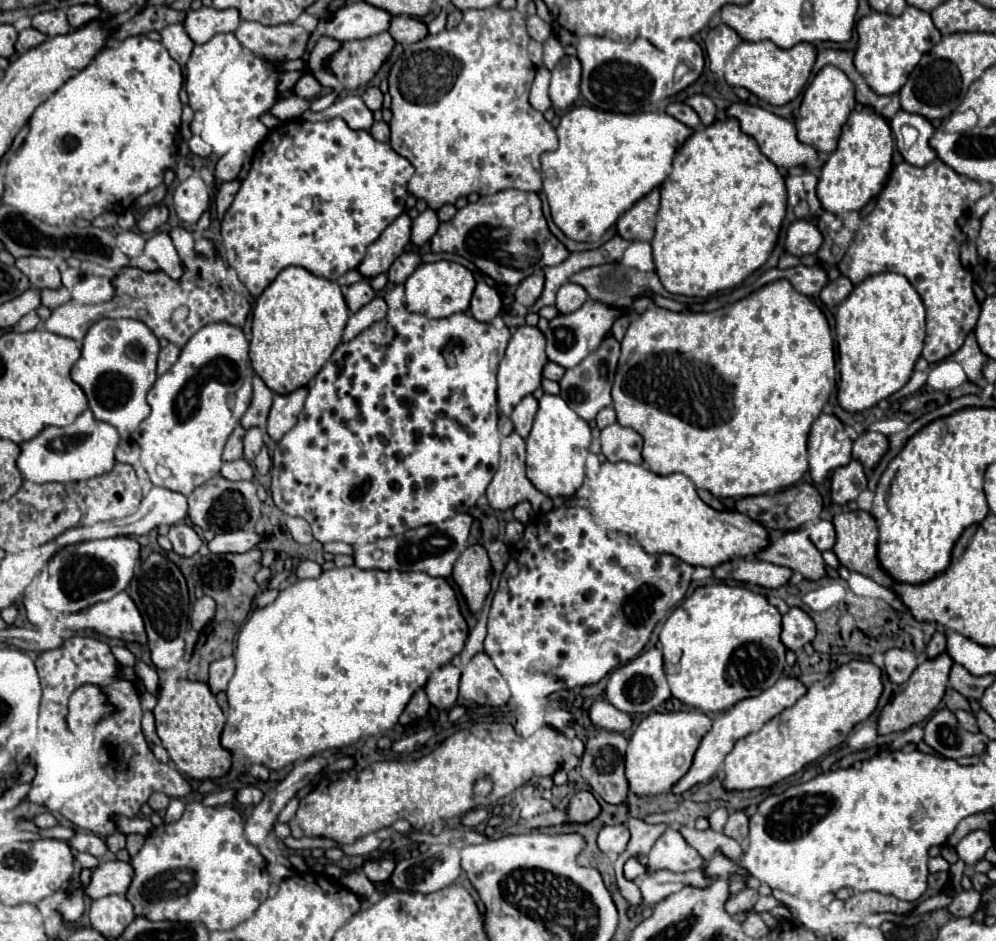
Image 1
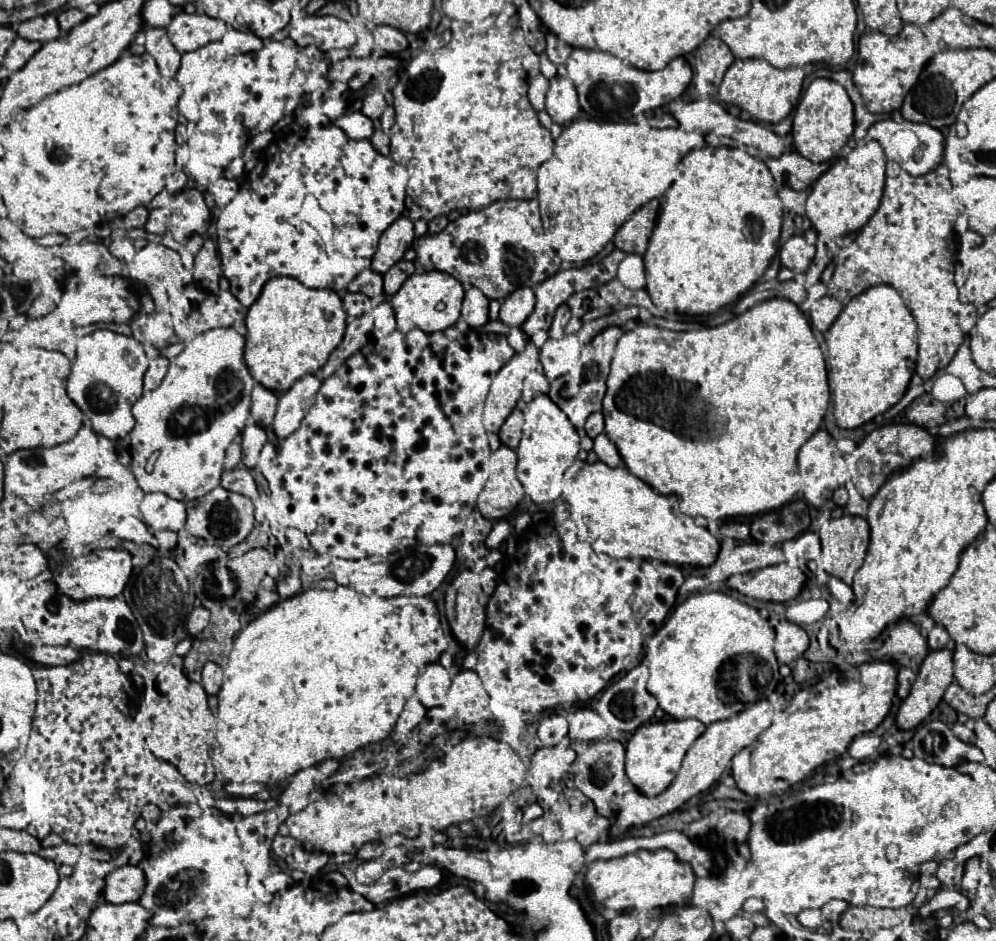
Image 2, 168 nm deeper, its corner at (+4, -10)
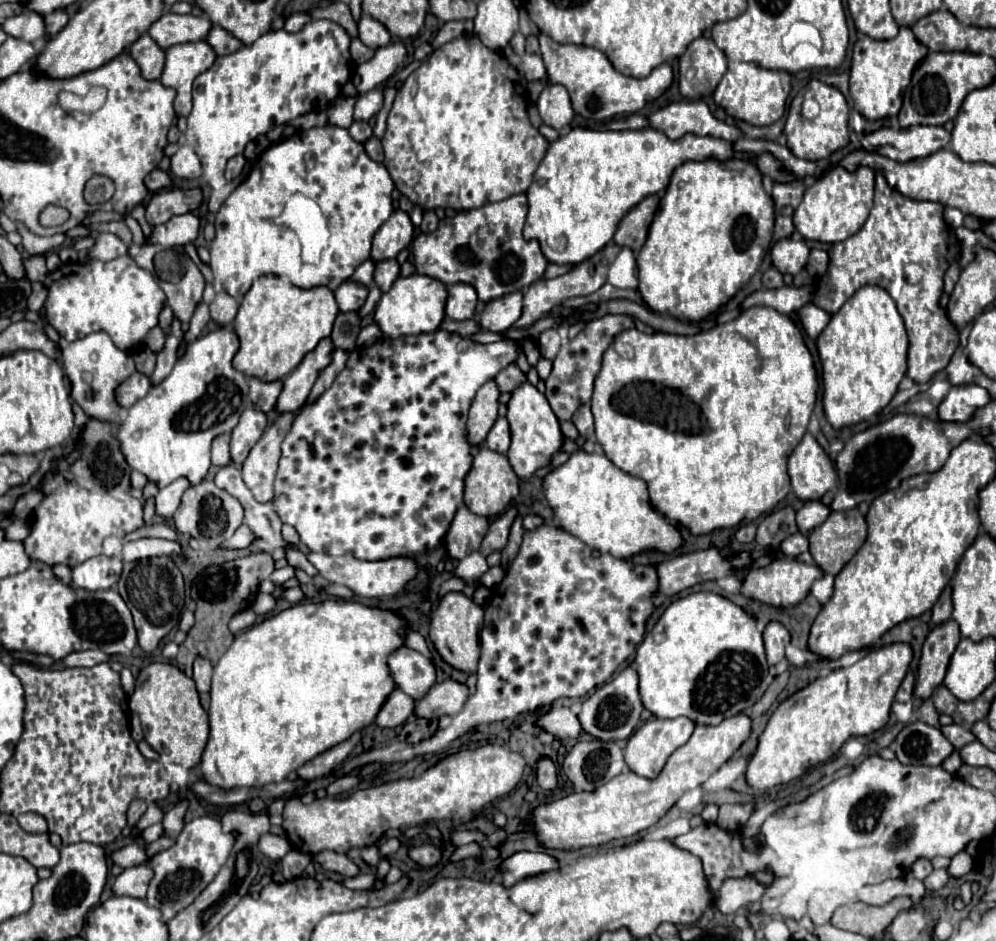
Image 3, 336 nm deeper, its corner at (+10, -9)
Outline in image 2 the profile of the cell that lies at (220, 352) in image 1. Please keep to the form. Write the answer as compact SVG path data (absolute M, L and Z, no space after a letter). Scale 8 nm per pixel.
M209 329L185 343L185 349L171 359L171 367L159 387L143 393L133 405L137 419L131 431L131 455L133 473L137 475L139 487L145 493L161 491L177 501L191 501L203 497L221 483L223 459L227 445L241 433L249 419L249 395L257 381L251 377L245 361L245 337L235 329Z

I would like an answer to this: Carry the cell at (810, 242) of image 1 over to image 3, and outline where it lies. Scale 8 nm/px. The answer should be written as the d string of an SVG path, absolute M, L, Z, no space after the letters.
M799 238L779 240L779 242L771 248L773 266L775 266L781 274L791 274L791 276L795 276L797 272L803 270L807 258L809 258L809 248L807 248L805 240L799 240Z

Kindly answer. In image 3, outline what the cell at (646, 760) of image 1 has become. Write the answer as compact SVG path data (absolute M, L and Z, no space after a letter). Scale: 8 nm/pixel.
M683 716L681 718L673 718L673 720L661 720L661 718L647 720L641 728L637 728L633 732L633 736L627 742L627 748L625 748L627 766L639 776L655 778L663 770L667 758L691 738L693 730L695 730L695 724L689 718L683 718Z

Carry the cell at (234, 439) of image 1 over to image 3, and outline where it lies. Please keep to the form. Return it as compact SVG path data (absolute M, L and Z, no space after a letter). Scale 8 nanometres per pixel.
M221 434L213 440L211 446L211 464L213 466L227 466L231 462L229 454L229 434Z

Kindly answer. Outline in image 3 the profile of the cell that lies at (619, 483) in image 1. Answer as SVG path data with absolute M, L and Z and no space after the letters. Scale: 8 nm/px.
M573 452L565 464L553 468L543 478L543 494L563 530L577 536L589 548L609 552L615 558L631 558L651 548L673 552L683 544L681 534L651 508L647 484L619 470L605 454Z

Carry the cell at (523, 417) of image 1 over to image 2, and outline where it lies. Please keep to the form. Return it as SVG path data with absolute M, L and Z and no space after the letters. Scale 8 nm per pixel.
M515 409L507 421L503 423L503 427L499 429L499 435L501 435L501 441L513 449L519 447L519 441L523 437L523 411L521 409Z

